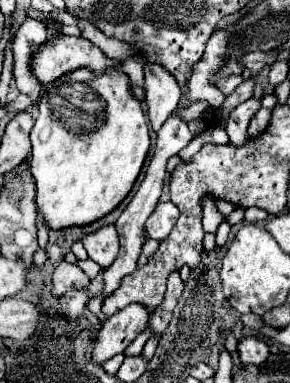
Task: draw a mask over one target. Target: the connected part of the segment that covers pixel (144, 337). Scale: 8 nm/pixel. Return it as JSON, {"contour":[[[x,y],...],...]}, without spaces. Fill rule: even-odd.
{"contour":[[[149,328],[143,331],[143,333],[141,333],[141,335],[138,335],[135,341],[133,341],[133,343],[131,343],[131,345],[129,345],[129,347],[127,347],[127,349],[124,351],[125,356],[138,356],[141,354],[145,343],[149,338],[152,337],[152,335],[153,331],[151,331]]]}

